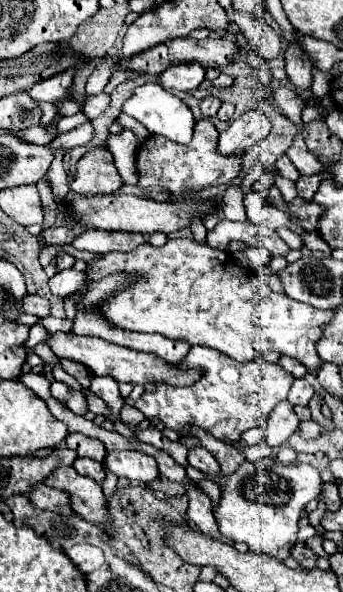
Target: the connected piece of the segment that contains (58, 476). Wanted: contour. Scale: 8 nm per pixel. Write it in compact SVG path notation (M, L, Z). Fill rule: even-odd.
M71 465L57 467L45 481L45 485L69 493L71 509L81 515L85 521L109 531L105 521L105 495L99 483L89 477L79 475Z

